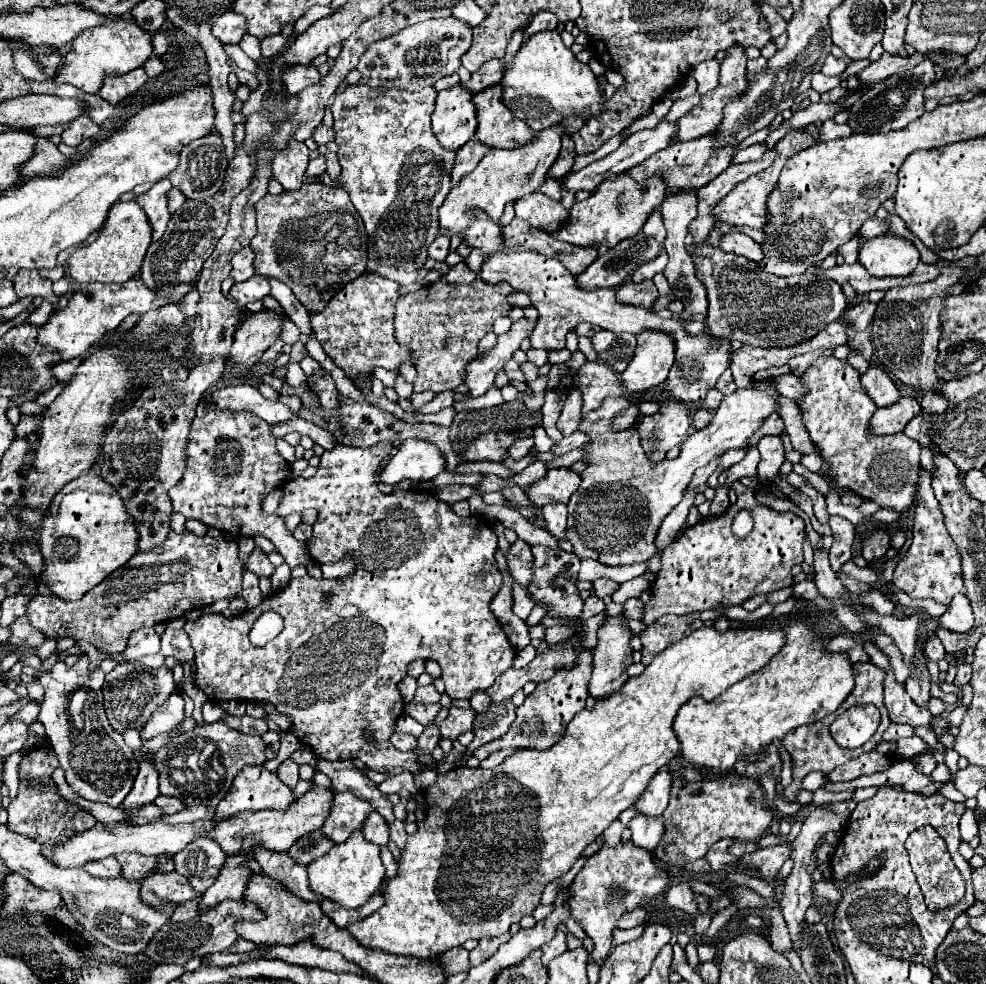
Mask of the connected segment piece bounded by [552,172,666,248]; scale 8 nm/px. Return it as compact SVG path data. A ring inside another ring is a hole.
M630 172L618 174L610 180L604 180L586 202L576 202L570 210L570 218L566 224L552 234L552 238L570 242L574 246L606 246L612 248L618 242L622 242L628 236L634 236L642 230L642 224L650 218L650 212L654 212L666 196L666 184L654 176L654 180L646 180L646 188L638 188L634 180L630 180Z

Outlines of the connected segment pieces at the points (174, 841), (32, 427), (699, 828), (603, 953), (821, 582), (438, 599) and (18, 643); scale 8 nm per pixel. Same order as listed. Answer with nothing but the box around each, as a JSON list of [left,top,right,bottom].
[[42,820,214,868],[16,416,36,438],[654,774,776,868],[570,842,668,964],[812,548,842,598],[184,442,516,774],[10,616,44,650]]

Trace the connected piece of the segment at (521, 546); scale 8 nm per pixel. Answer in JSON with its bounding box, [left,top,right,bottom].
[506,540,534,588]

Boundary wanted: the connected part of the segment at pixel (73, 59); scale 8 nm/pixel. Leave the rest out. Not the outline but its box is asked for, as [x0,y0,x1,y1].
[54,18,152,94]

